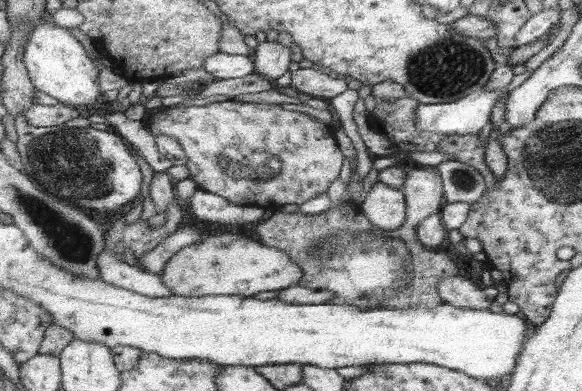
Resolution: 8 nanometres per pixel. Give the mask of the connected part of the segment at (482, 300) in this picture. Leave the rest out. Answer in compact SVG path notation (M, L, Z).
M448 276L440 278L438 291L443 300L451 306L470 308L471 310L489 310L491 300L483 289L479 288L473 280L463 276Z

